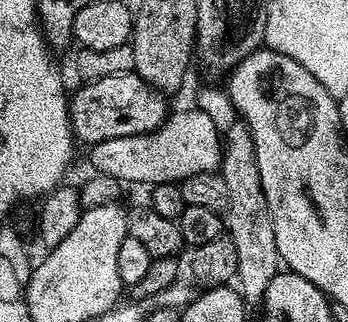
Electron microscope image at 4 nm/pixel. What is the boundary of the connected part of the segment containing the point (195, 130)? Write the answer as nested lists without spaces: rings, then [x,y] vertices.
[[[197,108],[169,113],[164,123],[150,134],[122,136],[114,140],[95,143],[91,169],[98,174],[116,178],[121,184],[128,182],[181,183],[195,174],[219,171],[222,157],[222,134],[206,112]]]

